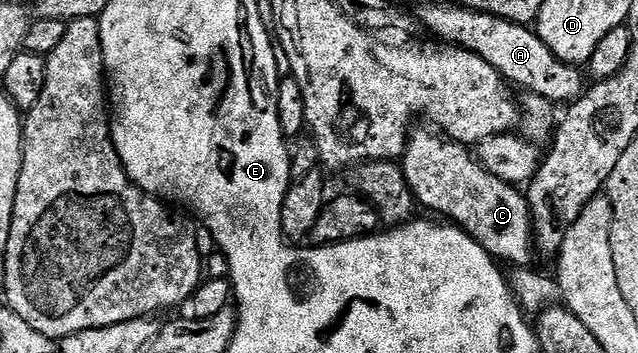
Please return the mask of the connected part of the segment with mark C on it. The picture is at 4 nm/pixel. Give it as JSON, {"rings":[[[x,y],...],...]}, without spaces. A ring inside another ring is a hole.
{"rings":[[[428,129],[410,133],[405,153],[399,159],[414,199],[469,234],[495,260],[528,267],[535,255],[528,197],[522,191],[520,194],[514,183],[491,176],[461,143],[442,136],[436,129]]]}

